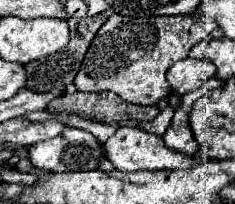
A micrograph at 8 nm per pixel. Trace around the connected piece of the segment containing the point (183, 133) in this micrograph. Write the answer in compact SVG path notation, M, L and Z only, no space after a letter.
M199 88L199 90L193 90L189 94L183 94L181 96L179 106L175 110L175 116L173 116L169 128L163 134L163 144L169 150L177 150L177 152L183 152L187 156L197 154L197 140L195 140L193 130L191 130L191 124L189 124L189 112L191 112L193 104L203 94L205 94L205 88Z

